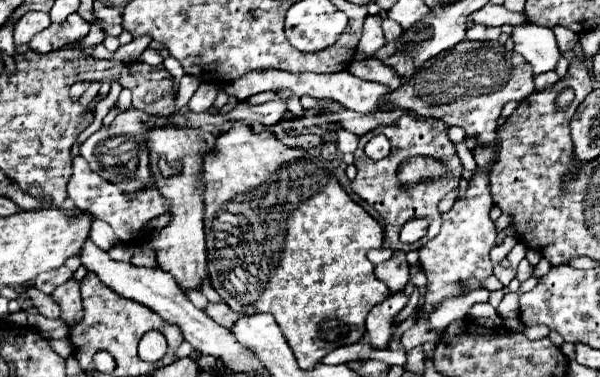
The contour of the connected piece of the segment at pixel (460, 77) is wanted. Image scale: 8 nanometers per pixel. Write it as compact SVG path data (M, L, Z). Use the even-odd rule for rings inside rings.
M465 40L427 60L411 80L387 92L379 100L379 110L407 108L419 116L439 118L449 126L461 126L467 136L477 140L477 146L491 146L497 142L495 130L501 108L511 100L521 102L533 90L533 70L523 56L503 50L499 42Z

